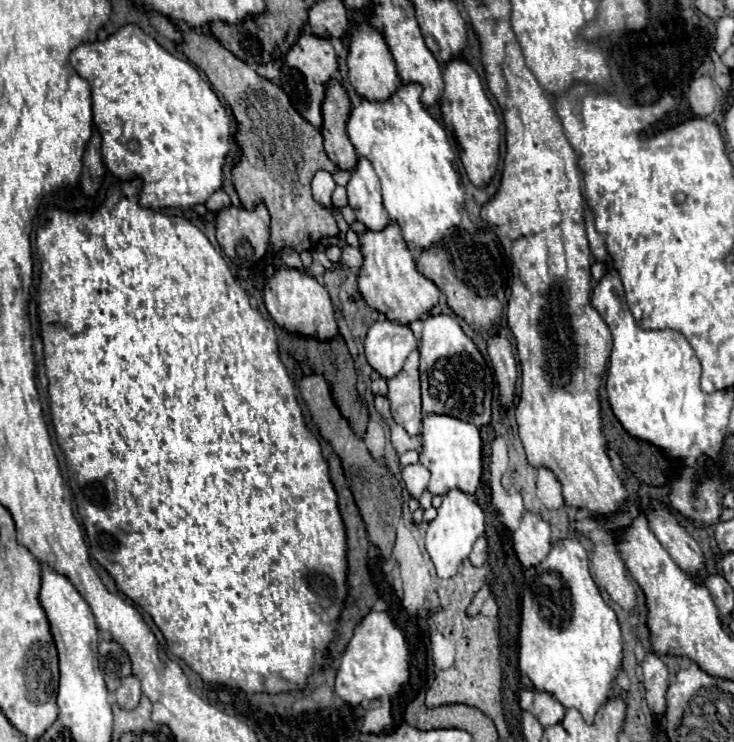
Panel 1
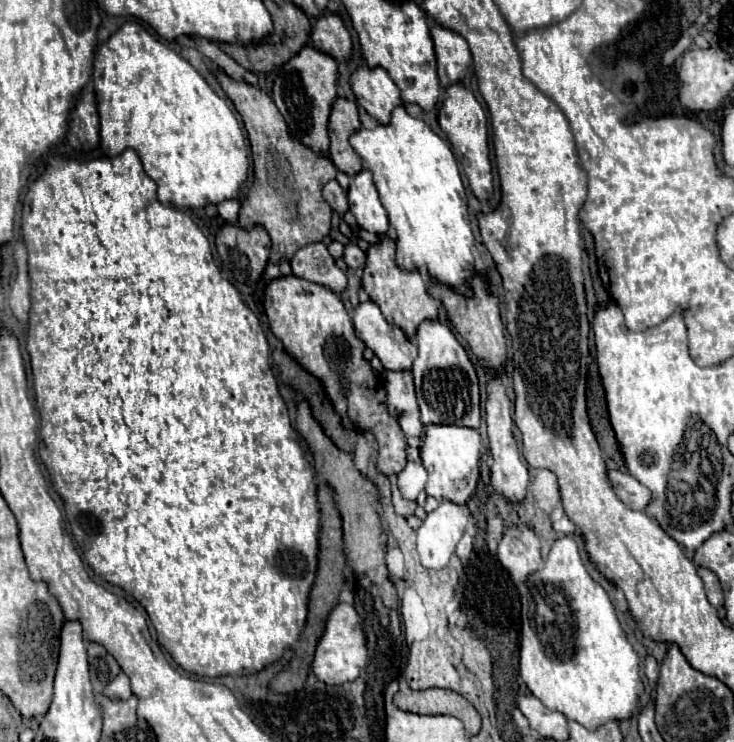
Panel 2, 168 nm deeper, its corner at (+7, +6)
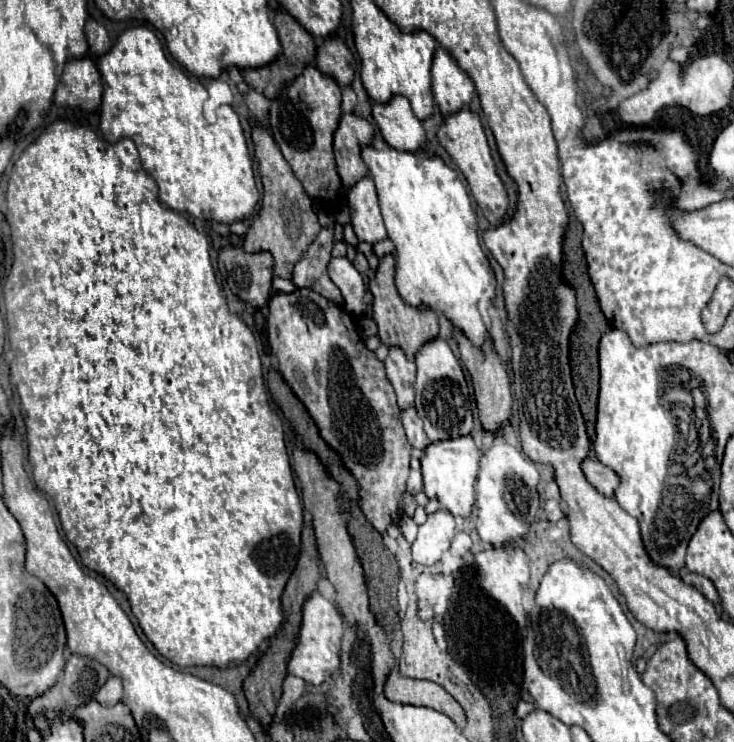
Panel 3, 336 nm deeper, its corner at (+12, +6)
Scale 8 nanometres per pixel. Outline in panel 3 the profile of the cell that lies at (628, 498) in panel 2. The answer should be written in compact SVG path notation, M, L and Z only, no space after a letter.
M586 457L582 461L582 471L596 491L600 491L604 497L612 497L612 493L616 489L616 481L618 481L618 477L616 477L616 473L612 473L612 469L602 465L600 461Z

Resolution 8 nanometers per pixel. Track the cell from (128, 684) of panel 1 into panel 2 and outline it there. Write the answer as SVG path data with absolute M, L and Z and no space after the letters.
M119 673L103 691L105 697L109 699L129 699L133 693L131 693L131 683L129 683L129 677L125 673Z

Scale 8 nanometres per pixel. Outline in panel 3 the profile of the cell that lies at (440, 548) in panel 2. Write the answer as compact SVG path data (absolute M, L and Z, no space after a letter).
M438 511L428 515L426 523L420 525L418 537L412 543L412 557L416 563L434 565L440 557L450 549L450 541L454 537L456 521L450 511Z

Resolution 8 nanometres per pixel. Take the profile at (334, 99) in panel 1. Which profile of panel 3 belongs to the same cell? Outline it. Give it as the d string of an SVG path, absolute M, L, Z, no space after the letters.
M344 113L334 135L334 157L342 183L350 189L362 177L368 177L368 167L360 157L362 147L374 141L374 127L358 117Z

